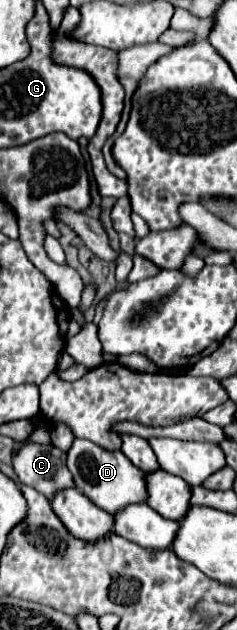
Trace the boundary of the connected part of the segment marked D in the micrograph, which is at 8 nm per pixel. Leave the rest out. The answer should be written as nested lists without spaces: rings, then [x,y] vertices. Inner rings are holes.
[[[75,439],[67,451],[67,467],[73,473],[75,487],[83,491],[97,507],[111,515],[125,505],[147,501],[143,471],[137,469],[121,451],[107,451],[89,439]]]

